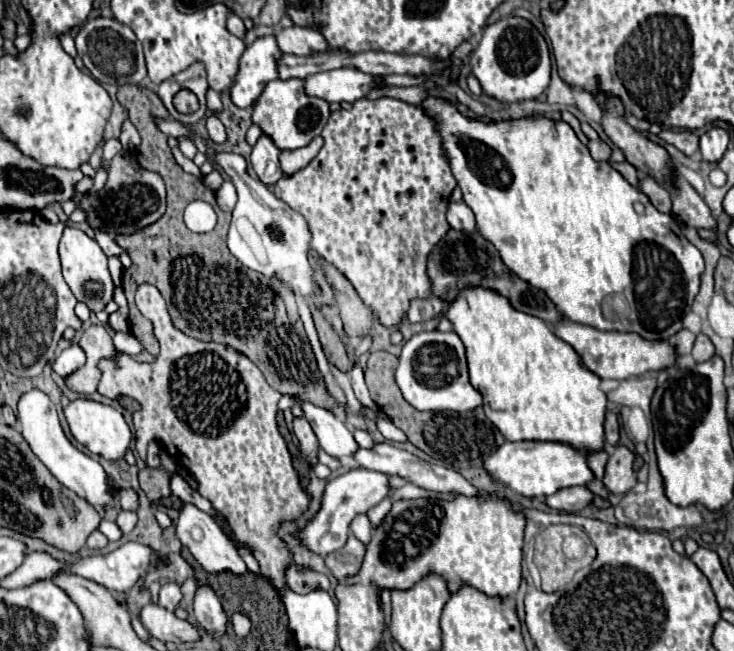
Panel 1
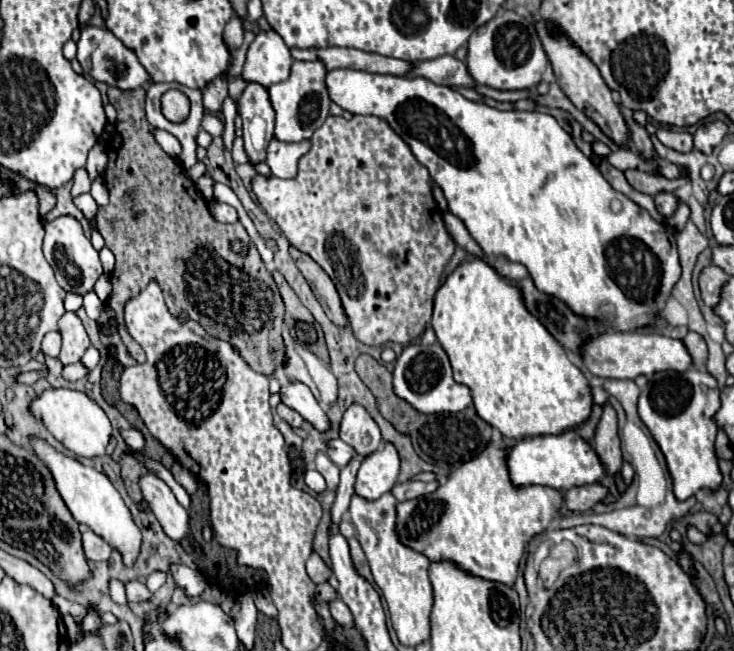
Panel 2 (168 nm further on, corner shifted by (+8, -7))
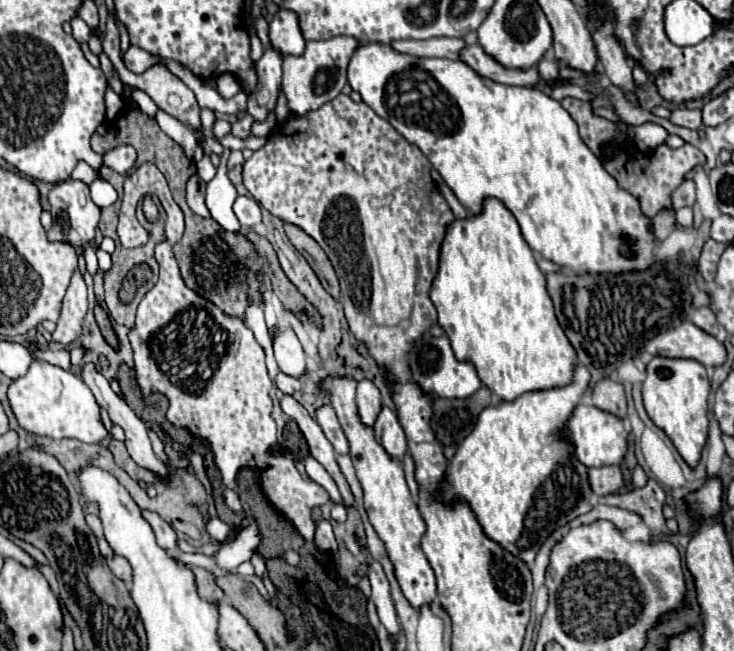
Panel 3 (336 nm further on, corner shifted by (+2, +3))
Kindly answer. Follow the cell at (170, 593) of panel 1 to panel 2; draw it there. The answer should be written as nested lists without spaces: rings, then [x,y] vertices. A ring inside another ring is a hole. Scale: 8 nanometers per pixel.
[[[130,580],[124,586],[126,586],[128,602],[144,602],[144,600],[152,598],[152,592],[146,588],[146,584],[142,584],[138,580]]]

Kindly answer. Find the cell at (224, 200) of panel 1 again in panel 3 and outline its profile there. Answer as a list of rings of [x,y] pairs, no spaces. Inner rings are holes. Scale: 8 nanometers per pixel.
[[[238,196],[236,198],[234,214],[238,216],[238,220],[240,220],[240,224],[244,228],[252,228],[252,226],[256,226],[262,220],[260,204],[254,198],[250,198],[250,196]]]

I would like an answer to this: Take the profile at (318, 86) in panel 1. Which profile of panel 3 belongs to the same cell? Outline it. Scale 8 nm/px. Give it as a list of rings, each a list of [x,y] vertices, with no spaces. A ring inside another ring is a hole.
[[[378,42],[360,46],[352,54],[350,64],[348,64],[348,84],[352,86],[352,90],[356,90],[362,96],[362,100],[378,116],[388,120],[410,144],[416,144],[422,150],[422,154],[430,160],[430,164],[440,172],[444,182],[452,188],[452,192],[464,204],[468,214],[472,214],[472,216],[482,214],[484,200],[486,198],[498,198],[514,214],[514,218],[518,220],[522,236],[528,242],[528,246],[532,250],[540,252],[550,262],[562,266],[566,272],[574,272],[574,274],[596,272],[596,274],[614,274],[616,276],[616,274],[622,274],[622,272],[646,272],[656,262],[656,254],[654,254],[654,250],[656,250],[656,234],[652,230],[650,218],[642,214],[640,202],[630,192],[626,192],[626,190],[622,190],[618,186],[618,182],[606,172],[606,168],[602,166],[598,156],[594,156],[594,152],[578,136],[578,126],[572,120],[572,116],[562,108],[560,102],[552,100],[544,90],[540,90],[540,88],[520,88],[520,86],[518,88],[510,88],[510,86],[504,86],[504,84],[494,84],[492,80],[486,80],[486,78],[478,76],[472,68],[468,68],[460,60],[402,56],[402,54],[394,52],[388,44],[378,44]]]

